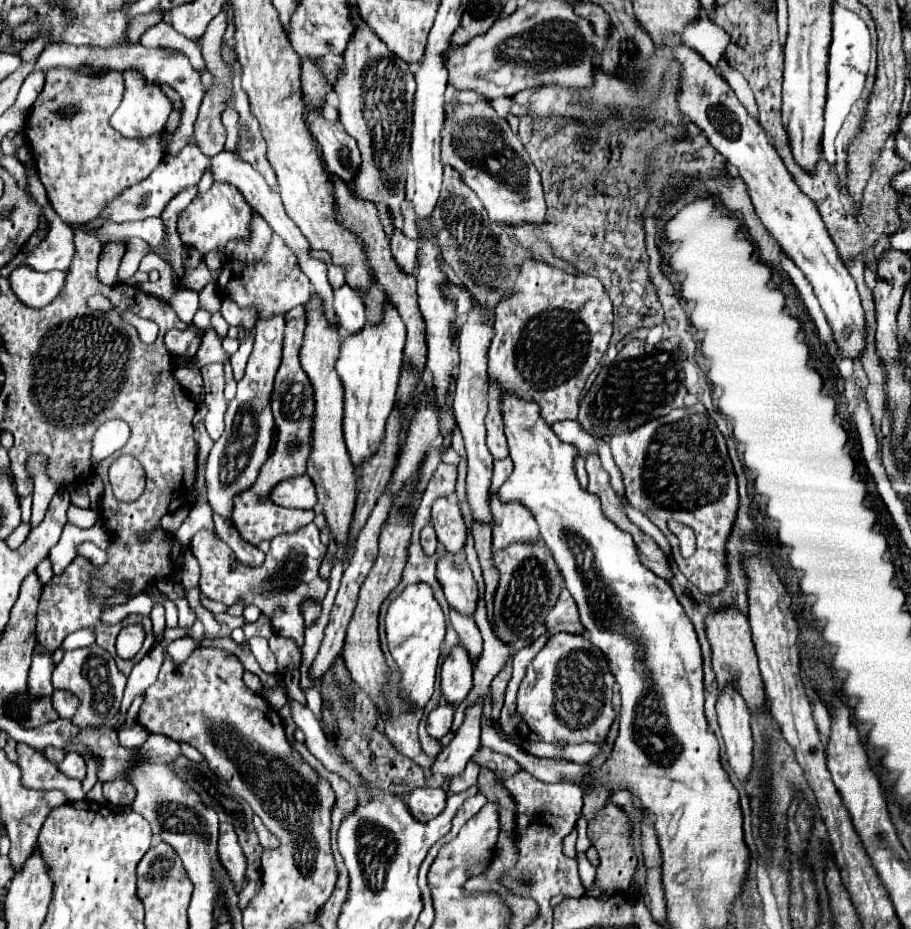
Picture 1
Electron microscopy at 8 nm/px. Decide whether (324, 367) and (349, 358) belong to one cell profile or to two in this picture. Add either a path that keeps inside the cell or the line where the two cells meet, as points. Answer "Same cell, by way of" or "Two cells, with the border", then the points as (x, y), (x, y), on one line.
Two cells, with the border (342, 335), (339, 348), (339, 357), (336, 361), (335, 368), (337, 374), (339, 375), (340, 381), (343, 385), (343, 432), (346, 444)

